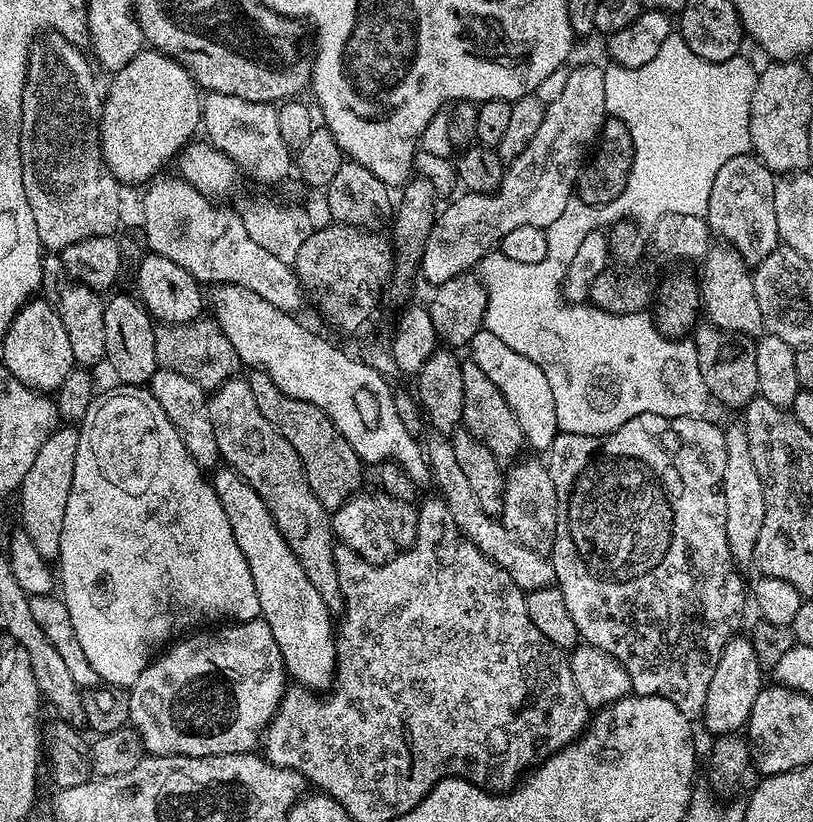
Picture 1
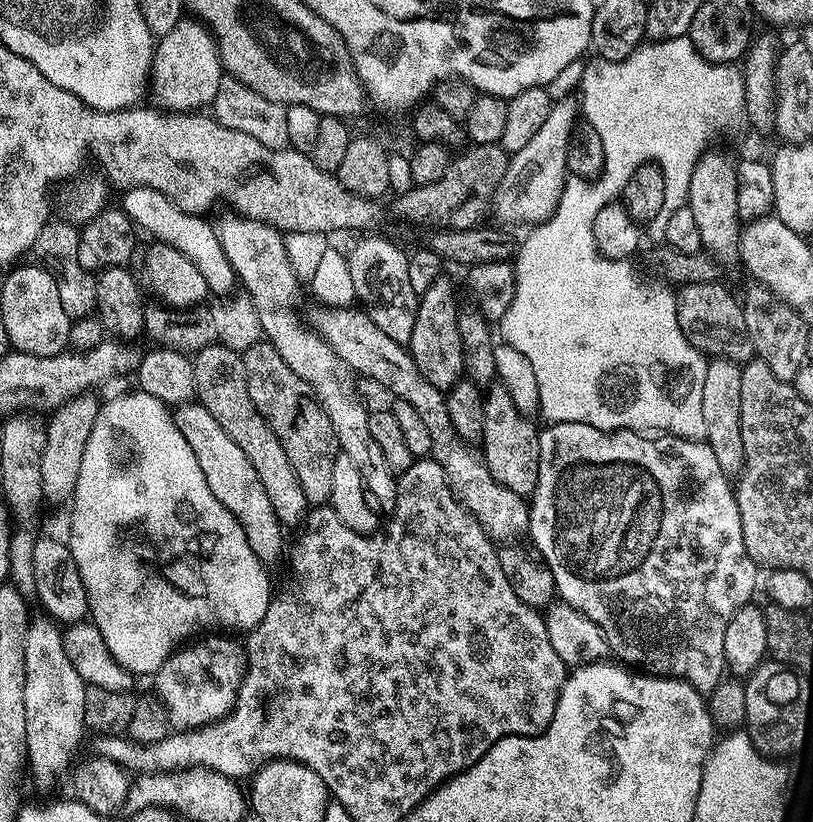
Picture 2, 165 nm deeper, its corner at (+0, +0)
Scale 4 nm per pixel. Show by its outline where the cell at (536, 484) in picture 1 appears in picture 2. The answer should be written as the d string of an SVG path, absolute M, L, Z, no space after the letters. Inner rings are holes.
M496 382L483 393L484 417L482 418L482 459L485 466L494 474L494 478L514 494L528 498L536 489L538 482L538 458L540 457L540 432L532 425L533 421L514 406L514 400L504 388Z

